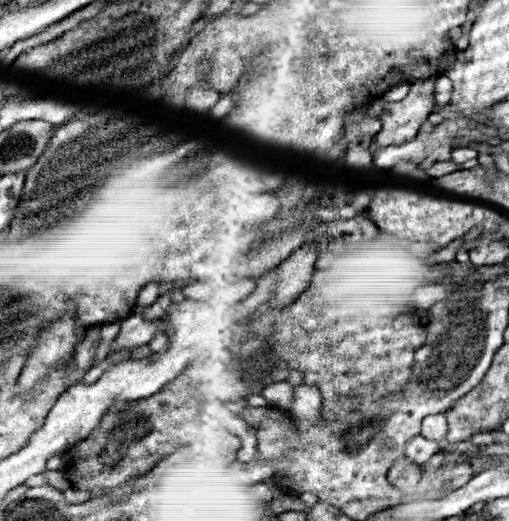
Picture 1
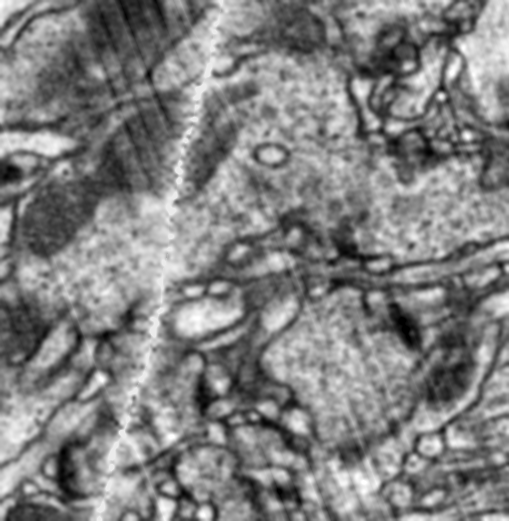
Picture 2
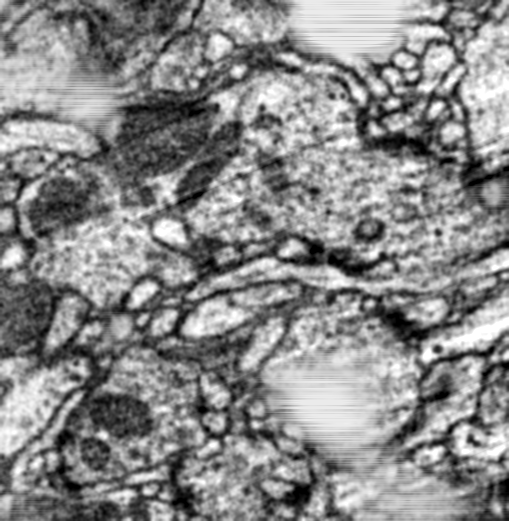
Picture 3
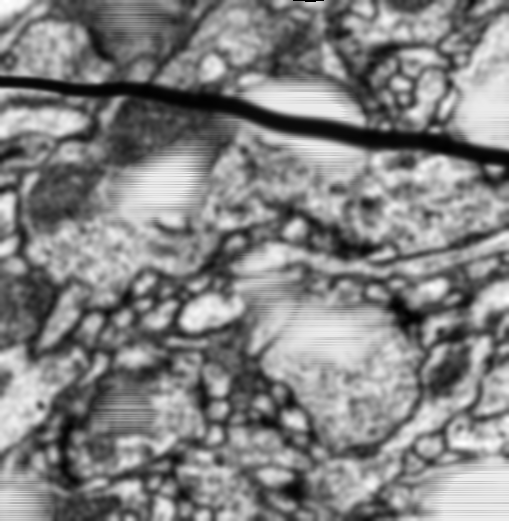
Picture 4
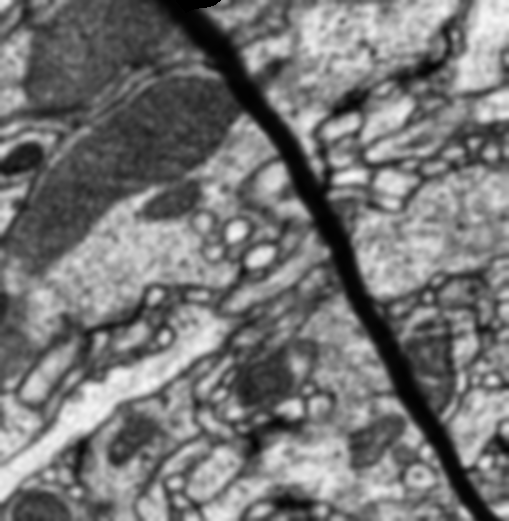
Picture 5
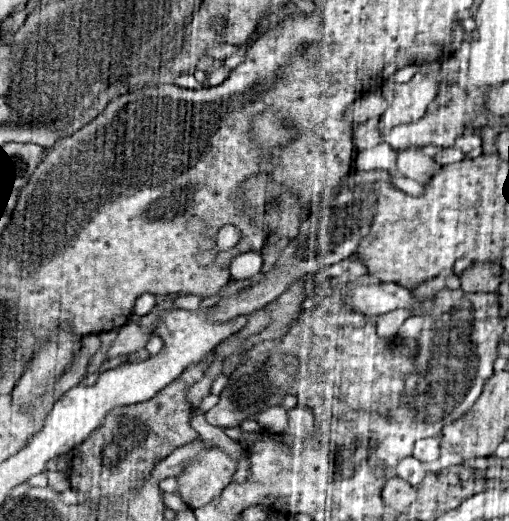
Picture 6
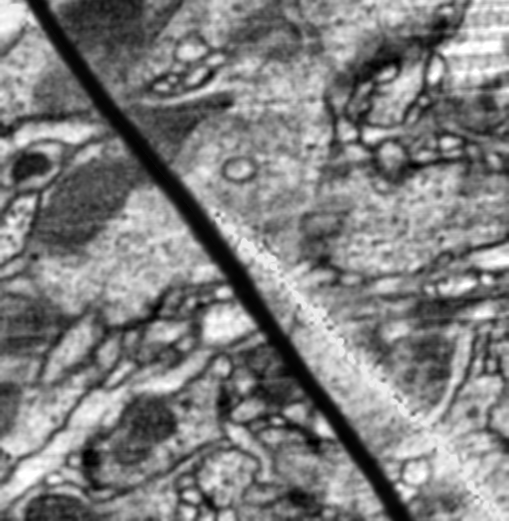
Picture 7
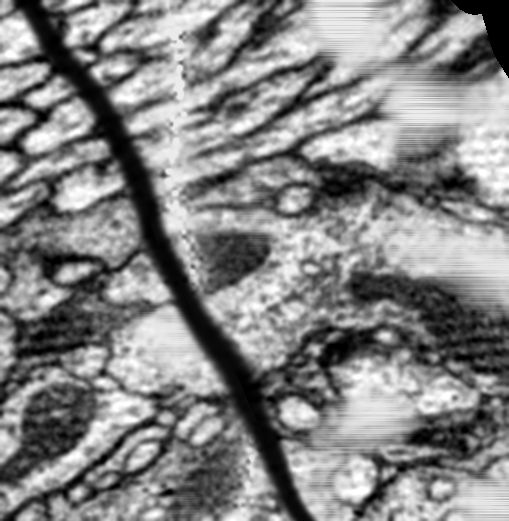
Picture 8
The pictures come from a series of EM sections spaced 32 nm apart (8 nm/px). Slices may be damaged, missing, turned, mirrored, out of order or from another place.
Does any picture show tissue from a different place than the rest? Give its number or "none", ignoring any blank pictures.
8

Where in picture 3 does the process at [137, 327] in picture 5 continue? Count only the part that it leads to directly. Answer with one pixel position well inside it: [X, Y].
[164, 322]

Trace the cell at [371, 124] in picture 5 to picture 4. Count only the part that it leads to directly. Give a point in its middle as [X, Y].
[433, 87]

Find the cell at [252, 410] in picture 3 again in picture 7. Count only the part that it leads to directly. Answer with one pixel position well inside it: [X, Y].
[298, 413]

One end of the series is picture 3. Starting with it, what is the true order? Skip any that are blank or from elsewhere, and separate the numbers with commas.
3, 4, 2, 7, 1, 6, 5

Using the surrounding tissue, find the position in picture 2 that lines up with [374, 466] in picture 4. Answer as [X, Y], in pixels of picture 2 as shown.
[375, 467]

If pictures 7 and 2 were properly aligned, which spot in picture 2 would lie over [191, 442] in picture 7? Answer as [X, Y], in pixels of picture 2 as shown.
[168, 437]

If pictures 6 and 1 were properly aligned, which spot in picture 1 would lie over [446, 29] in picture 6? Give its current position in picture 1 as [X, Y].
[439, 48]

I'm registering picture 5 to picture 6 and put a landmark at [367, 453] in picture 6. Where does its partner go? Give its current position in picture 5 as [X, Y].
[390, 437]

